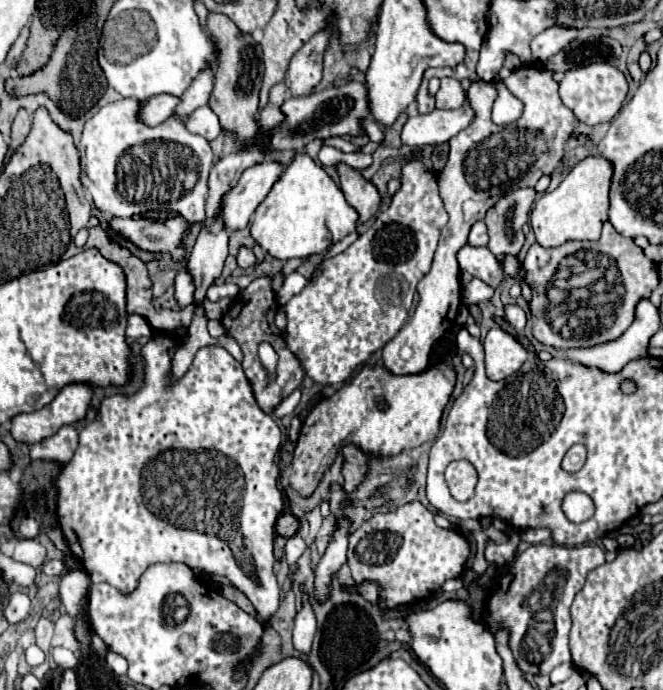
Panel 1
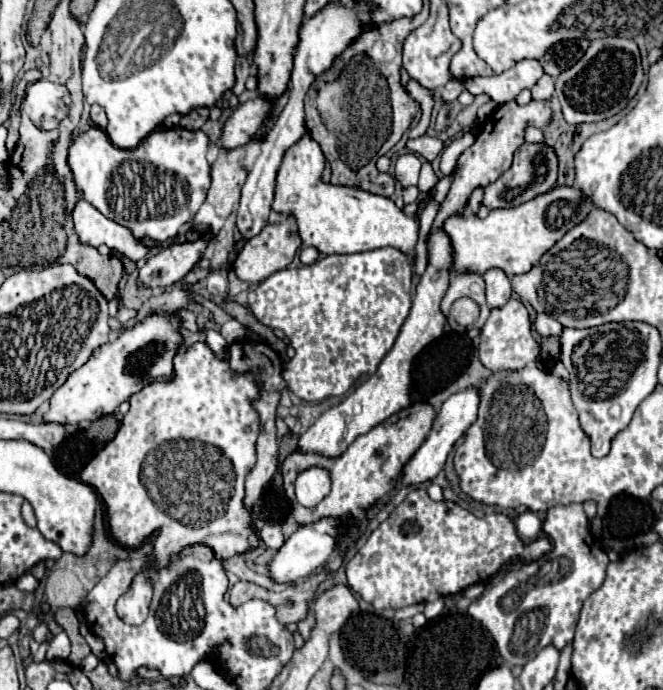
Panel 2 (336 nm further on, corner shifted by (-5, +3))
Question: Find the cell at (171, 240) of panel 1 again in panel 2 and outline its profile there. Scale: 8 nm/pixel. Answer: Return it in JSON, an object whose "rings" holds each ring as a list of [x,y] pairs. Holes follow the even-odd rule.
{"rings":[[[80,199],[72,209],[72,219],[74,219],[74,229],[80,237],[80,243],[84,245],[90,245],[90,247],[108,245],[112,251],[132,261],[140,261],[148,253],[148,247],[144,247],[138,239],[134,239],[130,229],[118,225],[112,219],[106,219],[98,209],[94,209],[84,199]]]}

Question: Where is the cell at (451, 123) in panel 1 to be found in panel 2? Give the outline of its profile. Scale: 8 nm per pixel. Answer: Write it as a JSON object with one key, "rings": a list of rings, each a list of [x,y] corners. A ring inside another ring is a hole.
{"rings":[[[524,59],[506,73],[494,77],[470,77],[464,83],[472,95],[486,93],[492,97],[492,101],[502,105],[516,99],[522,89],[532,89],[542,75],[544,69],[536,59]]]}

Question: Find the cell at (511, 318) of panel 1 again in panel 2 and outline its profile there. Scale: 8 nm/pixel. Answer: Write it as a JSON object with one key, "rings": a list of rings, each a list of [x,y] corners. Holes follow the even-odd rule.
{"rings":[[[540,313],[538,319],[536,319],[536,329],[538,329],[538,333],[540,333],[542,337],[550,337],[550,335],[560,335],[564,327],[562,327],[554,317]]]}

